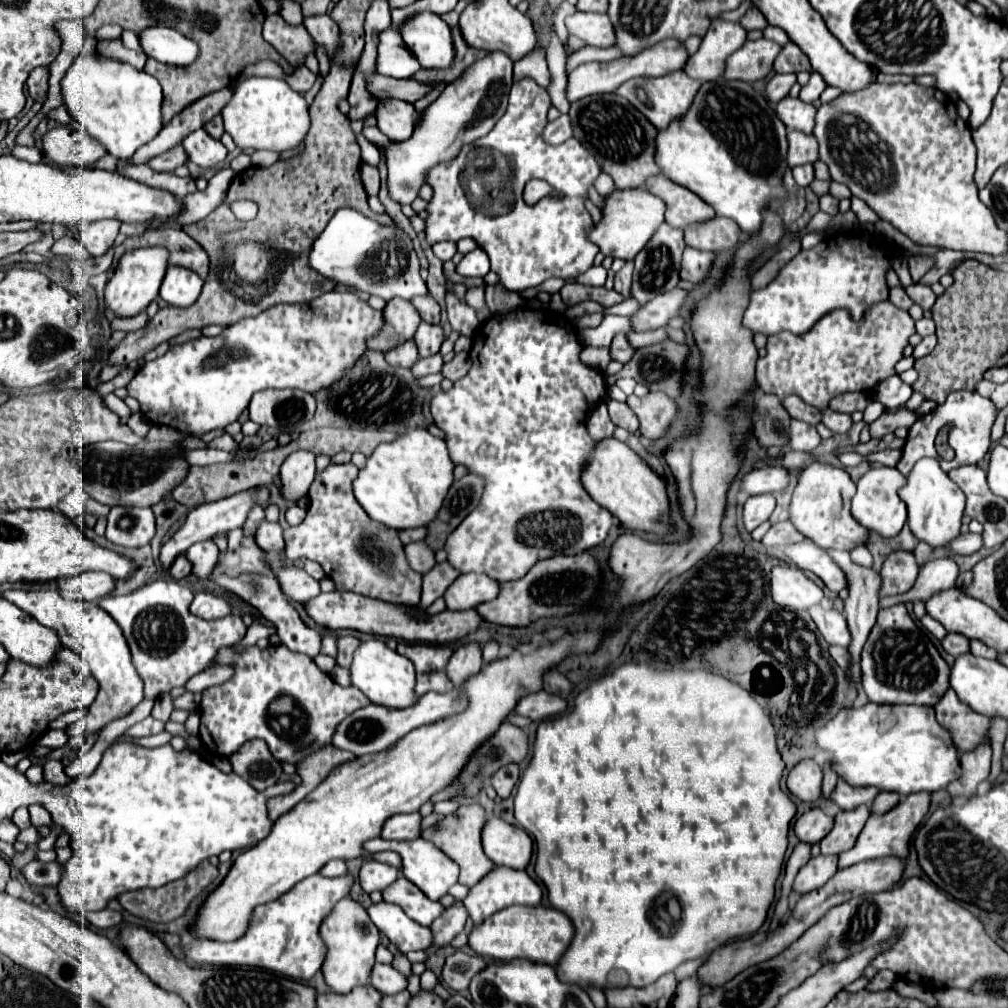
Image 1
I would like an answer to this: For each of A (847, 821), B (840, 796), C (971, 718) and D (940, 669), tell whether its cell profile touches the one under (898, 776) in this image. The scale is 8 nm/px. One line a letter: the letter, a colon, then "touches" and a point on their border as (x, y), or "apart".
A: apart
B: touches (857, 785)
C: touches (948, 729)
D: touches (899, 703)

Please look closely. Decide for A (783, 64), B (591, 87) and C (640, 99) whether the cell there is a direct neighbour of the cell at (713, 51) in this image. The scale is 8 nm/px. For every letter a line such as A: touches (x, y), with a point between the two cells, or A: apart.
A: apart
B: touches (684, 62)
C: touches (691, 77)

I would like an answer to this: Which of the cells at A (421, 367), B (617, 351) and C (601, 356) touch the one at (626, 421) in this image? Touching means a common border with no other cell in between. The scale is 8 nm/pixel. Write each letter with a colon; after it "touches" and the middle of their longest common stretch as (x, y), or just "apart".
A: apart
B: apart
C: apart

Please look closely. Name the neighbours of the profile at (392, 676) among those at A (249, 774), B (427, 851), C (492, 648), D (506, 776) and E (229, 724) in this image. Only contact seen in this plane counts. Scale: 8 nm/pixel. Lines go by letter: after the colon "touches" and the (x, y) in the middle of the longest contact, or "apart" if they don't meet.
A: apart
B: apart
C: apart
D: apart
E: touches (362, 692)

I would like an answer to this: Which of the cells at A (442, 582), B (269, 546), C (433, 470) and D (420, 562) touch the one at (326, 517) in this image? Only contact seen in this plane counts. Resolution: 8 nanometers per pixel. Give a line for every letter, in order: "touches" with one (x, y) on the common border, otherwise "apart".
A: touches (421, 592)
B: touches (283, 540)
C: touches (366, 511)
D: touches (408, 562)

